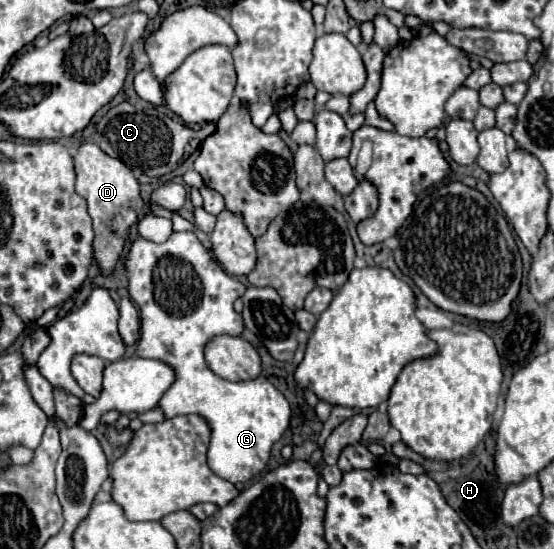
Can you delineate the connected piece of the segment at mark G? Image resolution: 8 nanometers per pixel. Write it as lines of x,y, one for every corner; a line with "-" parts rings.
173,232
169,240
161,244
137,236
137,240
131,244
129,250
127,274
129,274
129,296
139,306
141,312
141,338
137,342
137,354
141,358
157,358
161,362
167,362
169,366
173,366
177,374
175,384
165,392
165,396
159,402
161,410
165,412
165,418
173,418
181,414
197,414
205,418
205,422
211,428
207,464
223,480
237,484
237,482
249,482
251,478
259,476
269,462
273,444
283,436
289,426
289,418
291,418
289,402
267,378
255,378
249,382
229,382
213,374
205,362
205,346
215,336
221,334
241,336
243,318
233,310
233,302
243,296
245,286
239,280
231,278
207,254
207,250
203,248
203,244
193,232

